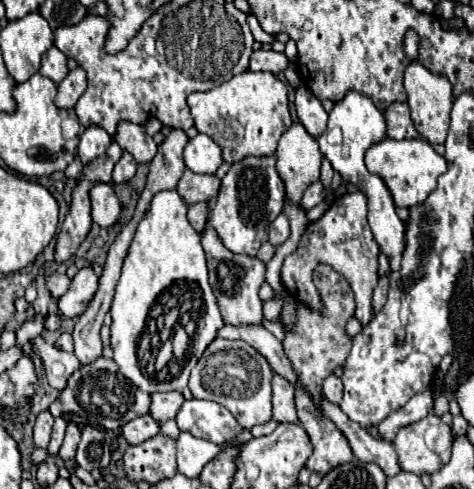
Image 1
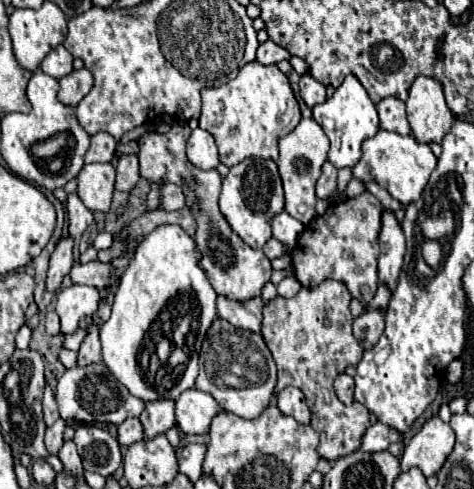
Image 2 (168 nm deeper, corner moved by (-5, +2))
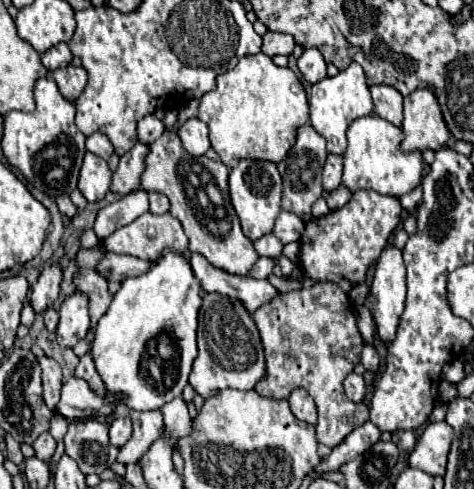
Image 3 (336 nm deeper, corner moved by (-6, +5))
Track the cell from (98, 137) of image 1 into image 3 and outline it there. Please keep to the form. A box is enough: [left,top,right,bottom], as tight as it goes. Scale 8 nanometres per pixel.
[86,132,114,160]

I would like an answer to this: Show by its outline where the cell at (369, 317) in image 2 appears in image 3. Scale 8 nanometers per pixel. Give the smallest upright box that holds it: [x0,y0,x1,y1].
[362,344,380,370]

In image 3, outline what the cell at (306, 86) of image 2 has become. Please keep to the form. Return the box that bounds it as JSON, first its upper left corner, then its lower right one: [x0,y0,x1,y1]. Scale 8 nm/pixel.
[298,48,326,84]

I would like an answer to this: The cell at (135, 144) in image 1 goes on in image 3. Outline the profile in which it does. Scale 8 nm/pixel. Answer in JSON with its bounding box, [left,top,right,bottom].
[142,130,258,276]

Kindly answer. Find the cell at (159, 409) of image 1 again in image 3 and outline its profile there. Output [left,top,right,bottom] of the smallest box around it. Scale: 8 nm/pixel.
[118,410,164,464]

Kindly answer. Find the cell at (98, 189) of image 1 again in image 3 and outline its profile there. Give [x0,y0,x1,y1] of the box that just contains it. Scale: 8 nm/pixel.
[78,152,112,202]

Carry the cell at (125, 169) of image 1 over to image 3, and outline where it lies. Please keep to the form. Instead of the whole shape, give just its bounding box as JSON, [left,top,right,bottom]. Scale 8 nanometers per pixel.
[110,142,150,196]

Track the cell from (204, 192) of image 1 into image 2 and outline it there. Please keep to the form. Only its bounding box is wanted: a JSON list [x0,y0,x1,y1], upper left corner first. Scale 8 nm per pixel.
[161,183,185,211]

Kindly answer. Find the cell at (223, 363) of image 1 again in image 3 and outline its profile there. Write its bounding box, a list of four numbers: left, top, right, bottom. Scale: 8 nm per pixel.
[190,292,264,398]

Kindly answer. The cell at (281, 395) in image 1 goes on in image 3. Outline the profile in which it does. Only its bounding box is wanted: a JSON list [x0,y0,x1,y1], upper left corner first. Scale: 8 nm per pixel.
[288,388,316,424]

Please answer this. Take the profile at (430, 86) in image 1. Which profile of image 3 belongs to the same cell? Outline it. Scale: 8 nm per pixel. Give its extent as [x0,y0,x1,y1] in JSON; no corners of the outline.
[402,88,450,150]

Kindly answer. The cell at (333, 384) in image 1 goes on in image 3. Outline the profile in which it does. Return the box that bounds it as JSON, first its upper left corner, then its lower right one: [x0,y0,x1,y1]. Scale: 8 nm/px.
[344,374,368,402]

